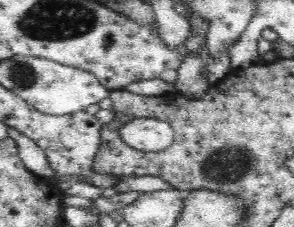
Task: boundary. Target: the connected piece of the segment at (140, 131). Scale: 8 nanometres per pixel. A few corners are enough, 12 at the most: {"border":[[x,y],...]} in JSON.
{"border":[[155,118],[123,123],[118,133],[142,152],[163,151],[171,125]]}

